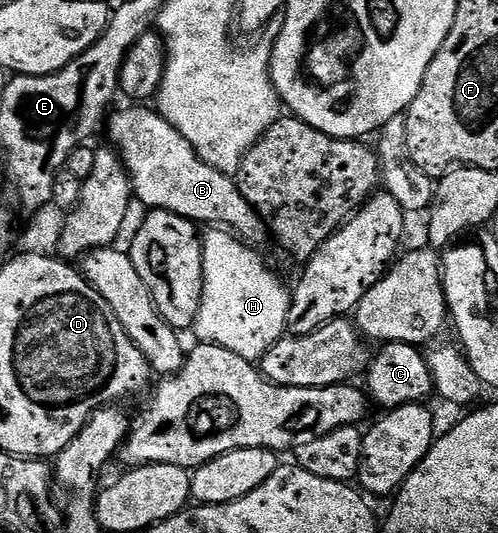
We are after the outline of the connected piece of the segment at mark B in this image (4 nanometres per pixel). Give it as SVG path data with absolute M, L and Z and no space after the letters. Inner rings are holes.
M140 104L129 107L129 110L117 109L107 119L106 134L108 130L108 138L113 142L109 143L128 169L135 201L148 210L174 212L197 224L205 222L203 225L208 228L230 228L240 241L253 248L263 247L270 235L256 209L236 187L235 177L205 164L198 152L194 152L190 140L155 109Z

